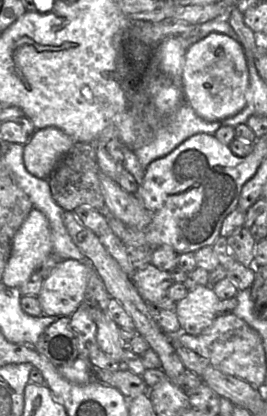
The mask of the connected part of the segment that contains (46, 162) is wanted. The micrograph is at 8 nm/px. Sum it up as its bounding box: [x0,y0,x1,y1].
[23,127,75,179]

